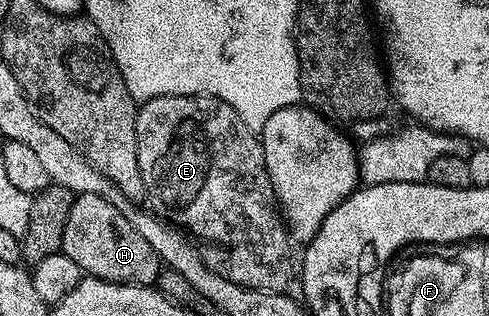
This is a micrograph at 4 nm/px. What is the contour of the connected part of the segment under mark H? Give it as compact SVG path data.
M82 193L76 196L70 207L70 215L66 219L66 231L62 235L60 247L66 256L74 259L74 263L78 263L81 274L97 277L103 281L119 285L155 286L156 280L160 277L162 262L160 256L154 251L154 247L150 247L150 243L146 243L146 239L142 239L142 235L138 235L138 231L134 231L134 227L130 227L130 223L126 223L122 211L118 211L118 207L106 203L106 199L102 199L98 195Z

